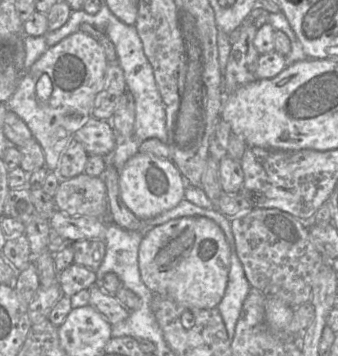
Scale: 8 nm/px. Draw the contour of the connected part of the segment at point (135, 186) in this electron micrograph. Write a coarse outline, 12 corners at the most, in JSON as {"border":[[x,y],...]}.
{"border":[[138,152],[119,171],[140,220],[176,207],[186,181],[170,158]]}

